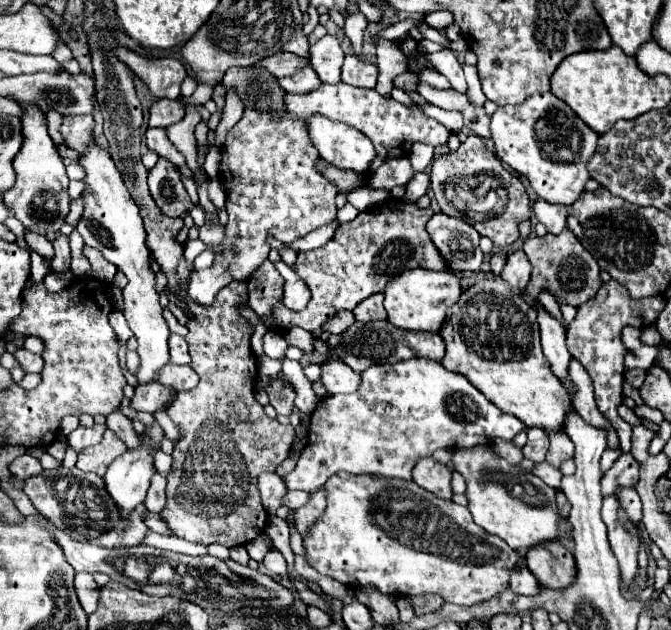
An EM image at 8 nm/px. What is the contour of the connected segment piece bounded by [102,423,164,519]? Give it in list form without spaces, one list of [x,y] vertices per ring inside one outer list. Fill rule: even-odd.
[[[154,423],[154,427],[148,431],[148,437],[142,437],[142,447],[134,449],[134,451],[128,451],[124,455],[120,455],[106,471],[106,475],[102,477],[104,483],[106,483],[106,491],[110,493],[112,501],[118,505],[120,509],[120,517],[122,519],[128,519],[130,513],[140,505],[144,503],[144,497],[146,497],[146,491],[150,487],[150,479],[154,475],[154,457],[150,455],[150,445],[160,445],[162,441],[162,429],[158,423]]]

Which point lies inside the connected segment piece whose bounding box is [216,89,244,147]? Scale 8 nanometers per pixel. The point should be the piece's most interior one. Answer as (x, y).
(233, 109)

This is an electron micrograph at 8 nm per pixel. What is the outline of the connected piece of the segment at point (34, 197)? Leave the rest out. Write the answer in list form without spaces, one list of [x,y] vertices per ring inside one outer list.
[[[16,101],[22,107],[22,149],[14,157],[14,171],[16,181],[14,187],[10,187],[4,193],[4,203],[10,209],[10,215],[14,215],[26,229],[36,231],[40,235],[52,235],[58,233],[64,225],[64,217],[70,211],[68,201],[68,175],[64,169],[64,163],[56,151],[54,141],[48,135],[46,129],[46,115],[38,105],[34,103],[22,103]]]

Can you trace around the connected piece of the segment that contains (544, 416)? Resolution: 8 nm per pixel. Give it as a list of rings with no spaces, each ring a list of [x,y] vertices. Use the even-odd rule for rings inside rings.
[[[500,279],[478,281],[466,287],[462,291],[462,297],[448,309],[446,323],[442,323],[442,329],[438,333],[442,335],[446,345],[446,357],[442,359],[442,365],[448,371],[464,375],[478,391],[486,395],[488,401],[492,401],[504,413],[518,417],[526,427],[540,427],[544,431],[562,429],[564,417],[572,407],[572,401],[558,377],[550,371],[550,365],[540,347],[540,327],[536,321],[536,309],[522,299],[520,291],[510,289],[510,285]]]

